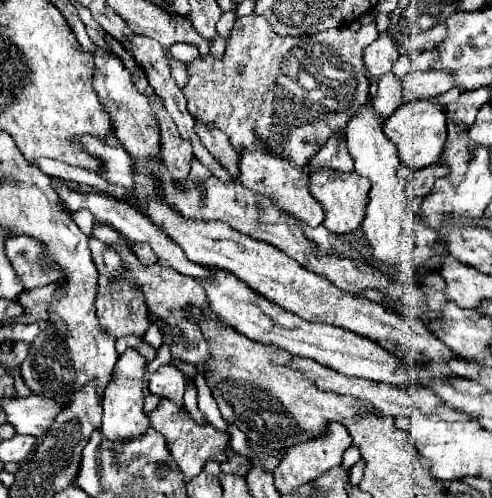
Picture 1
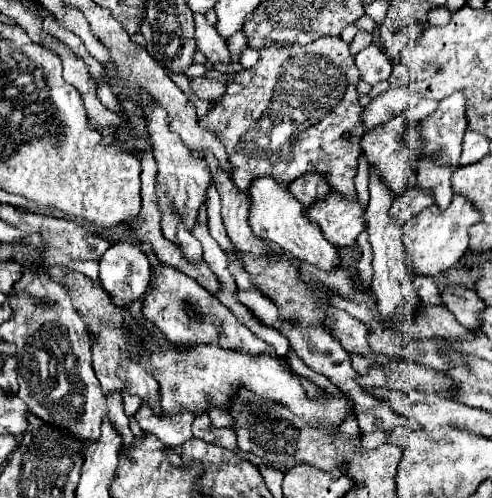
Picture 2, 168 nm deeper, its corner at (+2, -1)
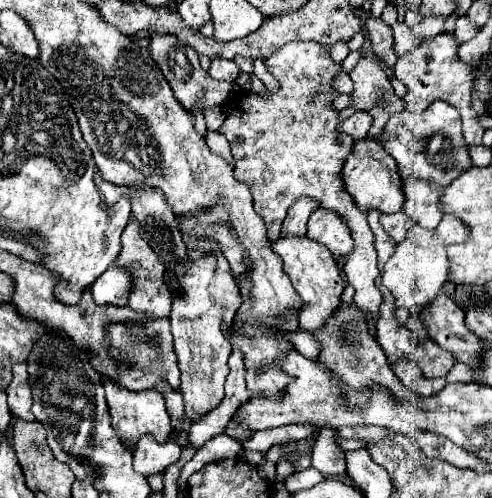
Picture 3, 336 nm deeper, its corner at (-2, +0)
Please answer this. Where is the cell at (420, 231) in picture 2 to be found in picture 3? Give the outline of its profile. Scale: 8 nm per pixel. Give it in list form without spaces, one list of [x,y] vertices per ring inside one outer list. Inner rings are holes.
[[[444,214],[436,230],[424,230],[420,226],[412,226],[390,256],[382,272],[382,284],[392,290],[396,298],[396,308],[424,308],[434,302],[436,294],[440,294],[444,282],[448,280],[448,254],[446,246],[466,242],[468,228],[452,214]]]

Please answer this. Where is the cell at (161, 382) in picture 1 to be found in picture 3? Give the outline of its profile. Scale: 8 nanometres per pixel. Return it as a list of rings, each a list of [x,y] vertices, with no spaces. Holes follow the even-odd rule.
[[[142,436],[136,450],[134,450],[134,470],[144,474],[146,478],[152,474],[164,474],[166,468],[180,458],[180,446],[170,440],[166,444],[156,444],[150,436]]]

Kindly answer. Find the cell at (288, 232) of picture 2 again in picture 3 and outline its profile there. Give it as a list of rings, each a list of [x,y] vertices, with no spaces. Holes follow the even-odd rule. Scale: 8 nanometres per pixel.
[[[292,236],[280,238],[280,240],[272,242],[272,250],[276,254],[280,254],[280,258],[284,262],[284,272],[290,276],[296,294],[306,302],[306,308],[302,308],[302,312],[300,312],[300,328],[306,332],[320,330],[342,304],[340,296],[346,286],[342,280],[342,272],[336,266],[332,254],[328,252],[328,248],[324,248],[322,244],[318,244],[306,236],[304,238],[292,238]]]

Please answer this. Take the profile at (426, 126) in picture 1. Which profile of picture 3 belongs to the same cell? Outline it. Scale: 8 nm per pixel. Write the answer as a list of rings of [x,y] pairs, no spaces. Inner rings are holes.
[[[360,140],[354,144],[352,154],[348,156],[344,168],[342,168],[342,180],[348,188],[348,194],[356,202],[356,206],[362,212],[368,210],[380,210],[382,214],[394,214],[402,210],[402,180],[398,174],[398,166],[390,154],[384,152],[378,140]]]

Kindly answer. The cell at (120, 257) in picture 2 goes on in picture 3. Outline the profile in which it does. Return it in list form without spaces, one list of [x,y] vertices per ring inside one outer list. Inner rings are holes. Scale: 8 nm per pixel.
[[[110,266],[90,288],[92,298],[98,306],[126,306],[130,292],[130,272],[124,266]]]

